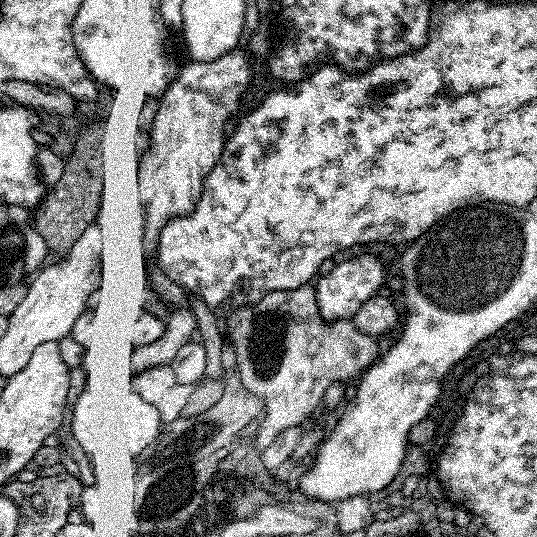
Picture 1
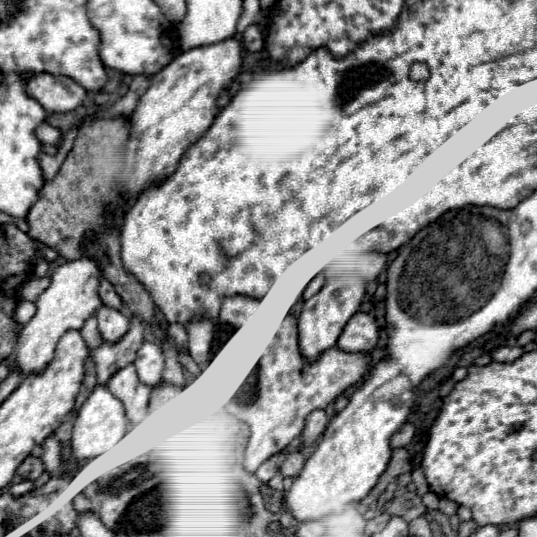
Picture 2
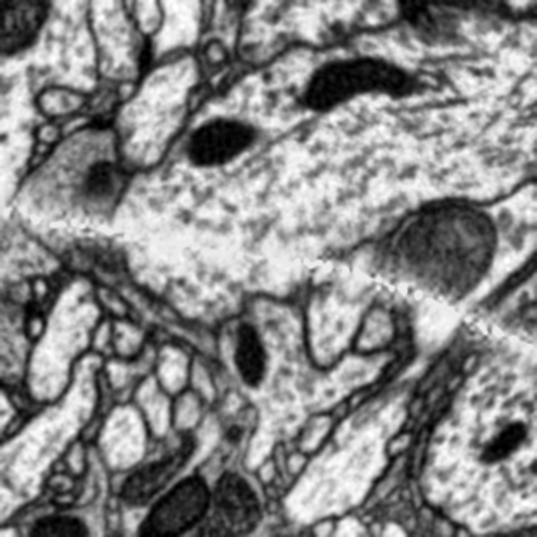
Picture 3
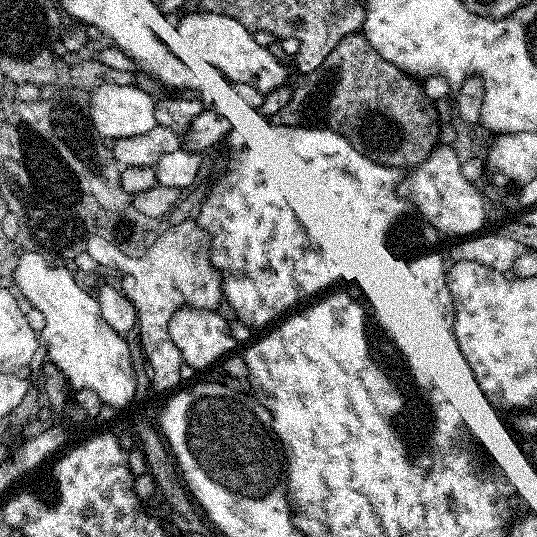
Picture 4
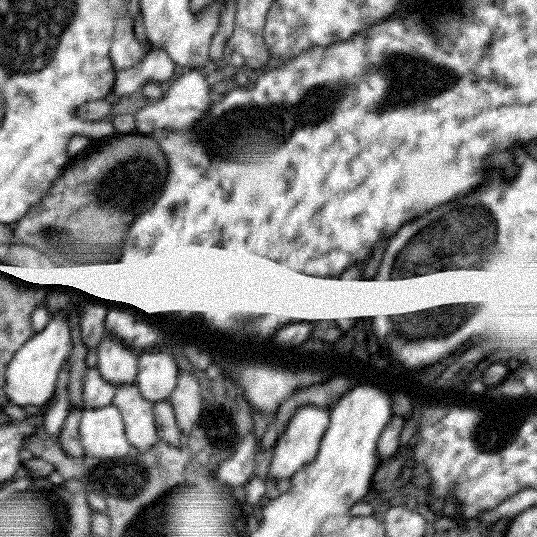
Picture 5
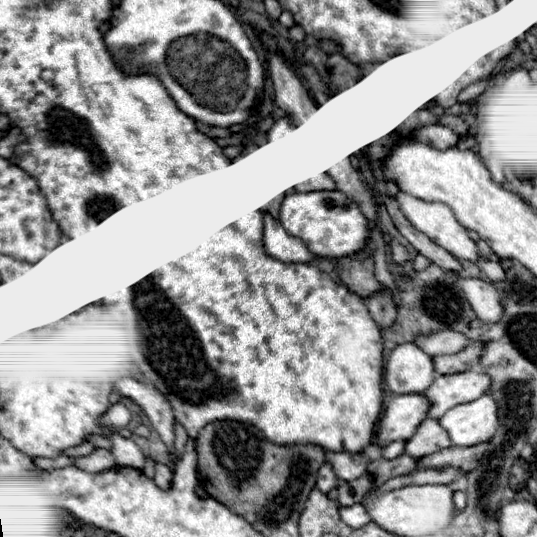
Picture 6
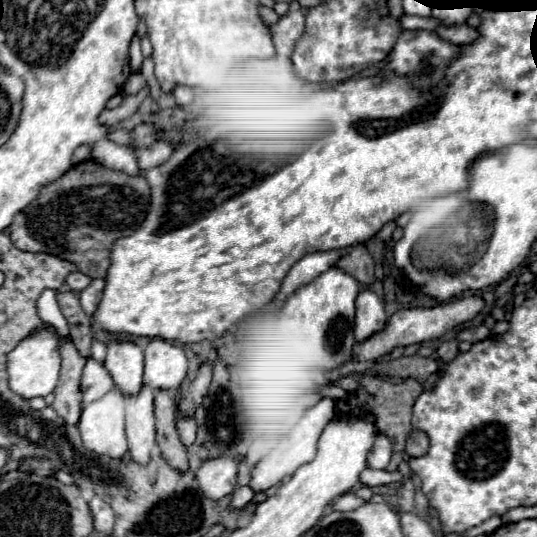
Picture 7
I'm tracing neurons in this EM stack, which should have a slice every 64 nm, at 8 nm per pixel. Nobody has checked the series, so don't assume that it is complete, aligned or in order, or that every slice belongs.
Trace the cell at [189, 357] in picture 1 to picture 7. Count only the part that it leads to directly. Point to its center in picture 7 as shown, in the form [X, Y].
[164, 365]

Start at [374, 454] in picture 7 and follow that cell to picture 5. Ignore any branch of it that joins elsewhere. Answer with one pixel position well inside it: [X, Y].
[388, 445]

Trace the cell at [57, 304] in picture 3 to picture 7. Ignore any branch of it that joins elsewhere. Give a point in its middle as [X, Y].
[34, 368]

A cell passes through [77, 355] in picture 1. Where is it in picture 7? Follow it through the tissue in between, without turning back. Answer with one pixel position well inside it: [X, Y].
[90, 296]

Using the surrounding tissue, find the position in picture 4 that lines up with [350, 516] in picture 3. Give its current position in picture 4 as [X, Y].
[41, 343]

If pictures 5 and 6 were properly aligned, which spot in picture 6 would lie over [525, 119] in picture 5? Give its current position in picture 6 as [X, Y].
[86, 41]

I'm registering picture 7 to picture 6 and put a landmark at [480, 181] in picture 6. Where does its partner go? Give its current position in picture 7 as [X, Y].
[333, 490]

